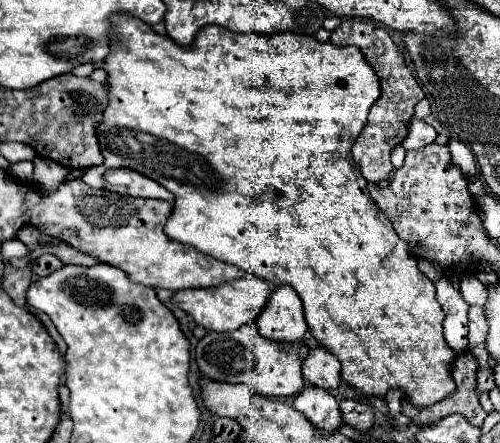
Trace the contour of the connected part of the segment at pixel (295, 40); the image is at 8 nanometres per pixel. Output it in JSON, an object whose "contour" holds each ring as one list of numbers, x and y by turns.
{"contour":[[115,16,111,30,111,54,105,60,105,70,109,74,109,106,105,110,103,126,97,128,99,146,105,162,101,166,89,168,83,180,93,188,103,188,103,172,109,168,131,168,175,194,173,214,165,224,165,234,181,244,189,244,199,252,223,260,227,264,239,266,245,272,255,274,273,284,291,286,303,300,305,320,313,338,333,352,341,360,341,378,355,390,371,396,387,396,389,390,399,388,403,396,415,408,427,408,435,402,447,398,457,390,453,380,453,362,457,358,443,338,443,308,435,298,435,284,419,270,417,260,409,254,405,240,401,240,389,218,371,200,367,190,367,180,357,176,357,168,351,160,351,146,363,126,367,124,367,114,373,102,379,98,379,76,365,62,363,54,355,46,335,46,331,42,319,42,305,34,251,34,251,32,231,32,221,26,205,26,199,30,195,42,187,48,177,46,169,36,159,36,149,24,133,16]]}

